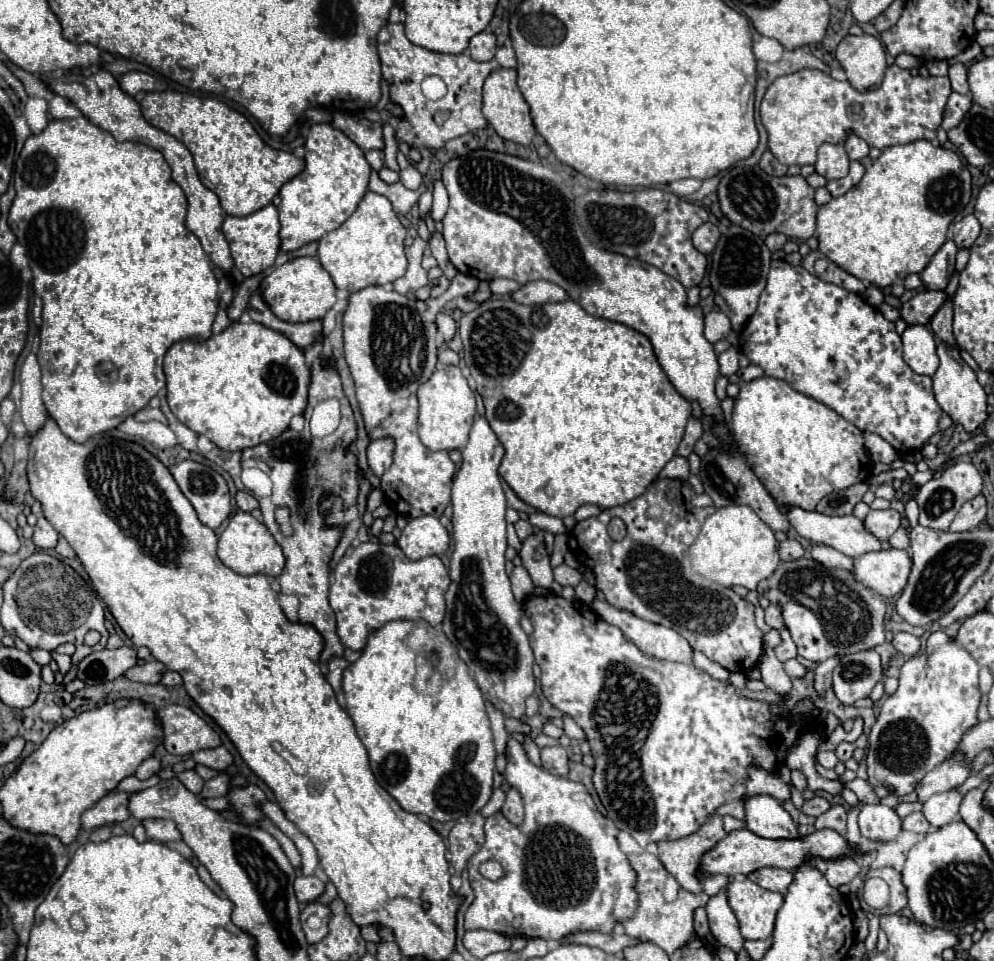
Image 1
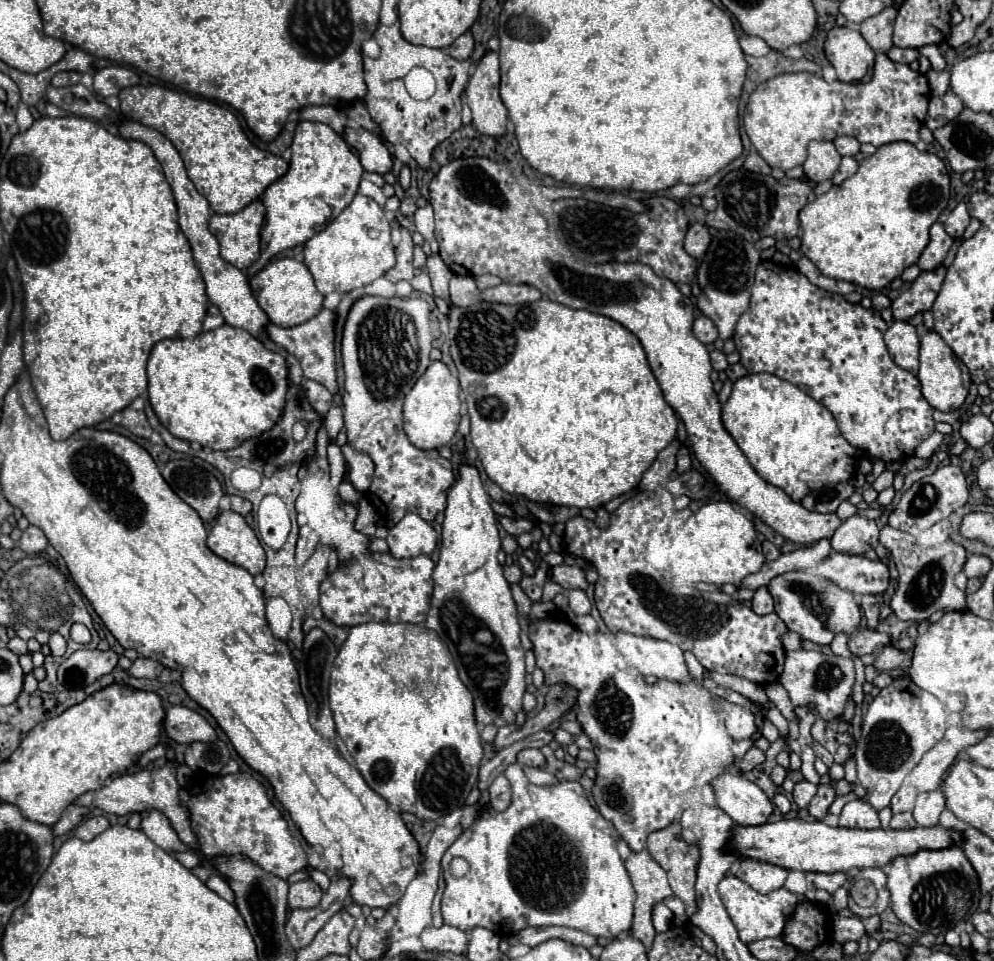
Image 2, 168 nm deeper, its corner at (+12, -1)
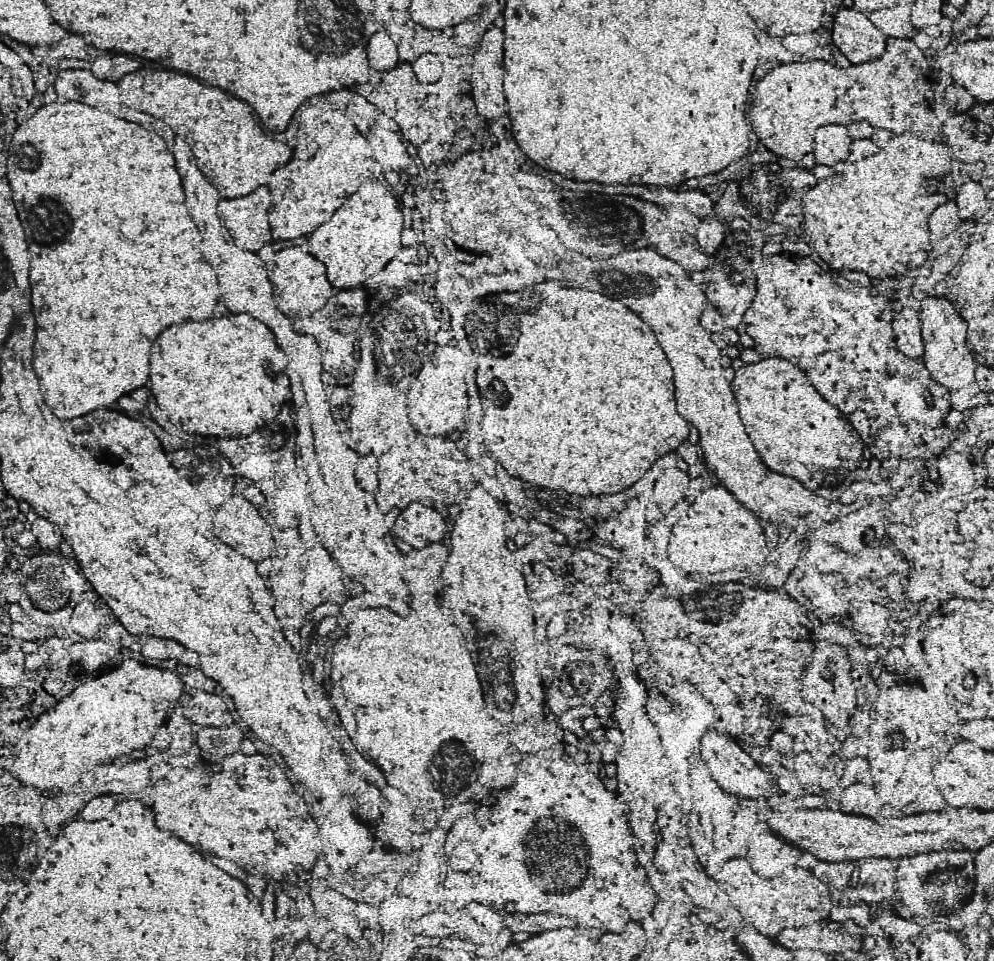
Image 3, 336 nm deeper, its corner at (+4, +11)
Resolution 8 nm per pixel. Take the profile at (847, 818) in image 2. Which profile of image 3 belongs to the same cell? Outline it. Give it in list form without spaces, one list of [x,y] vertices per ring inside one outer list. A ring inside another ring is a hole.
[[[854,783],[846,787],[840,797],[838,797],[838,807],[844,813],[850,815],[866,815],[866,817],[876,817],[882,801],[878,799],[878,793],[874,787],[864,785],[864,783]]]

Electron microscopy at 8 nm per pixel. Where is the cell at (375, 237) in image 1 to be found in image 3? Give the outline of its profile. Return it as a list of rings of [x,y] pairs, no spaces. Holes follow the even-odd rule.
[[[368,179],[358,187],[358,191],[354,195],[348,197],[348,201],[336,211],[336,215],[328,223],[322,223],[318,229],[314,229],[314,233],[310,235],[310,241],[308,241],[308,251],[326,265],[328,281],[332,283],[332,287],[350,289],[350,287],[362,285],[368,277],[372,277],[380,269],[384,269],[384,265],[396,253],[400,233],[402,233],[402,213],[398,211],[396,197],[380,181]]]

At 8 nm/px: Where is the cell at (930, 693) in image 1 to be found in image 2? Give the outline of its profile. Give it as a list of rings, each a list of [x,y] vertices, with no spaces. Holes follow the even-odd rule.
[[[908,675],[894,679],[894,683],[882,689],[868,705],[862,721],[862,739],[854,757],[858,765],[858,783],[866,789],[866,799],[876,811],[890,805],[892,795],[900,789],[906,773],[944,737],[944,731],[930,731],[942,727],[944,721],[944,705],[934,695],[918,689]]]

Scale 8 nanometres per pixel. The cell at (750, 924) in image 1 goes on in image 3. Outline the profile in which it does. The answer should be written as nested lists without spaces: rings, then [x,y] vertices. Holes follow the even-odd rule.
[[[732,859],[716,875],[716,883],[720,891],[728,895],[730,907],[736,909],[736,913],[742,917],[742,923],[758,929],[770,939],[774,939],[784,929],[814,925],[826,919],[832,909],[828,887],[822,885],[808,869],[798,865],[784,869],[774,879],[762,879],[748,867],[744,859]]]

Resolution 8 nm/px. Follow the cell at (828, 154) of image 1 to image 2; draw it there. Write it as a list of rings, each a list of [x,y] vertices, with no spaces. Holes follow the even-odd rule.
[[[810,141],[808,145],[808,159],[804,161],[804,171],[808,179],[814,183],[822,183],[832,179],[834,171],[840,165],[840,153],[836,151],[832,141]]]

